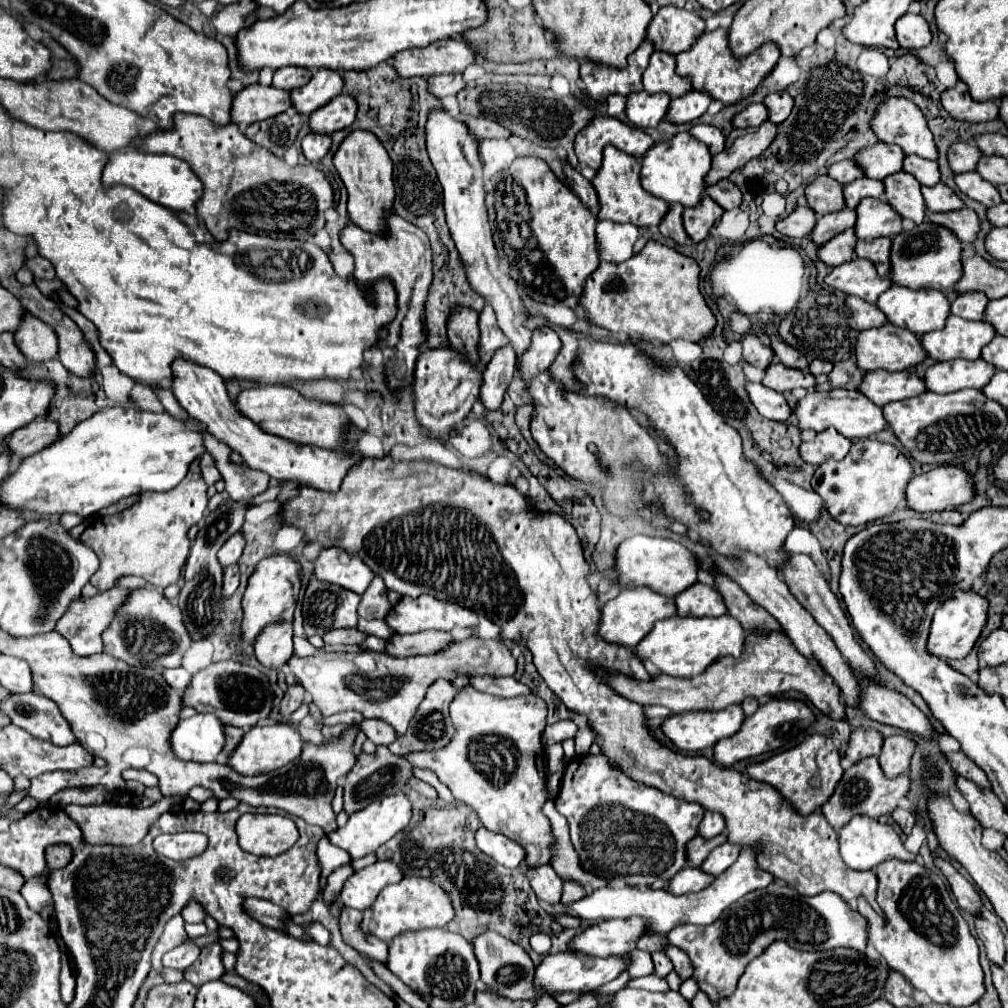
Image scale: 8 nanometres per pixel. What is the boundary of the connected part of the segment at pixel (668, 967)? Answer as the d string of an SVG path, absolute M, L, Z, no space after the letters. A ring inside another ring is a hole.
M663 951L653 953L653 963L655 963L655 975L659 975L659 977L665 977L667 973L673 971L673 963Z

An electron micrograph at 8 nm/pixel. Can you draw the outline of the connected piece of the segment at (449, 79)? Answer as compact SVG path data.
M447 73L447 75L433 75L429 79L429 91L443 99L447 95L457 95L461 89L465 89L465 81L461 73Z

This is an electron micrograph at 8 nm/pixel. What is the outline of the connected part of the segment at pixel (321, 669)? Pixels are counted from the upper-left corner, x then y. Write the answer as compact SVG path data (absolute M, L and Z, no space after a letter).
M461 639L451 641L445 649L431 655L417 655L417 657L391 657L385 653L375 651L361 651L361 653L319 653L311 657L291 655L287 661L291 673L301 681L303 687L313 697L313 703L319 707L321 715L335 715L339 711L359 711L365 719L381 719L389 723L397 737L401 737L411 717L415 715L419 703L423 701L427 687L435 679L453 681L455 677L475 677L475 675L493 675L505 677L513 675L517 663L511 651L497 639Z

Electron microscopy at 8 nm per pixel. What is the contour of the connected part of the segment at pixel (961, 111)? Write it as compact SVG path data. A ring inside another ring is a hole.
M957 81L955 87L943 91L941 95L941 103L945 107L945 111L959 119L959 121L971 121L971 123L979 123L979 121L991 121L997 119L999 115L999 105L997 101L983 101L977 103L971 99L969 89L963 81Z

